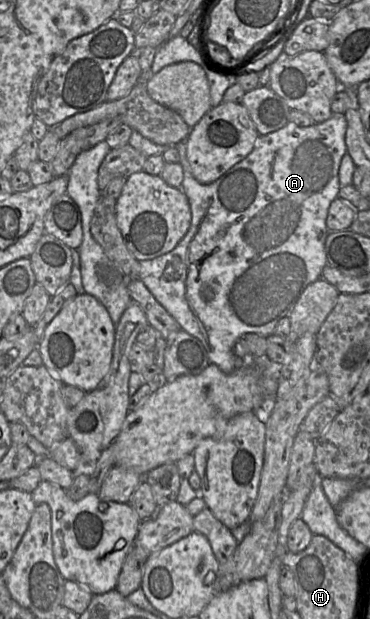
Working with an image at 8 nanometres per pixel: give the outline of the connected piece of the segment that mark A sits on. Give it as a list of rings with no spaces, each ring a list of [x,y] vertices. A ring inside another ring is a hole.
[[[333,114],[328,120],[312,126],[298,126],[295,123],[288,122],[286,126],[275,132],[259,136],[249,155],[231,167],[216,181],[206,185],[200,184],[191,174],[186,156],[187,139],[174,145],[179,153],[179,163],[184,173],[181,190],[187,196],[190,204],[191,225],[186,235],[172,251],[151,260],[139,261],[138,278],[178,322],[180,328],[202,342],[208,353],[210,363],[217,365],[226,374],[230,374],[242,366],[249,365],[247,361],[237,358],[233,353],[233,347],[241,336],[254,333],[267,338],[273,335],[277,323],[282,318],[289,317],[306,287],[321,278],[322,270],[327,265],[325,241],[330,233],[326,225],[328,209],[331,202],[339,195],[341,188],[339,168],[343,156],[347,153],[345,143],[346,129],[347,122],[344,114]]]

